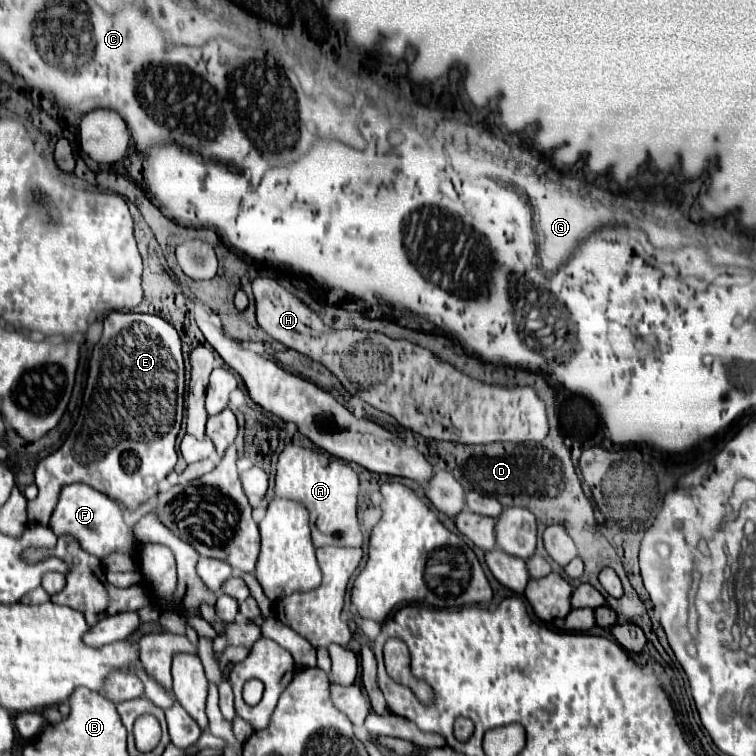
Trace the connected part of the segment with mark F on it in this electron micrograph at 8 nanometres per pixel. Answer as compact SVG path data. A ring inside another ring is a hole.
M73 483L63 487L59 505L49 521L49 529L55 531L57 537L71 535L83 551L93 553L97 557L105 557L115 551L131 555L135 551L133 529L125 525L123 511L111 499L107 499L105 495L83 483Z

